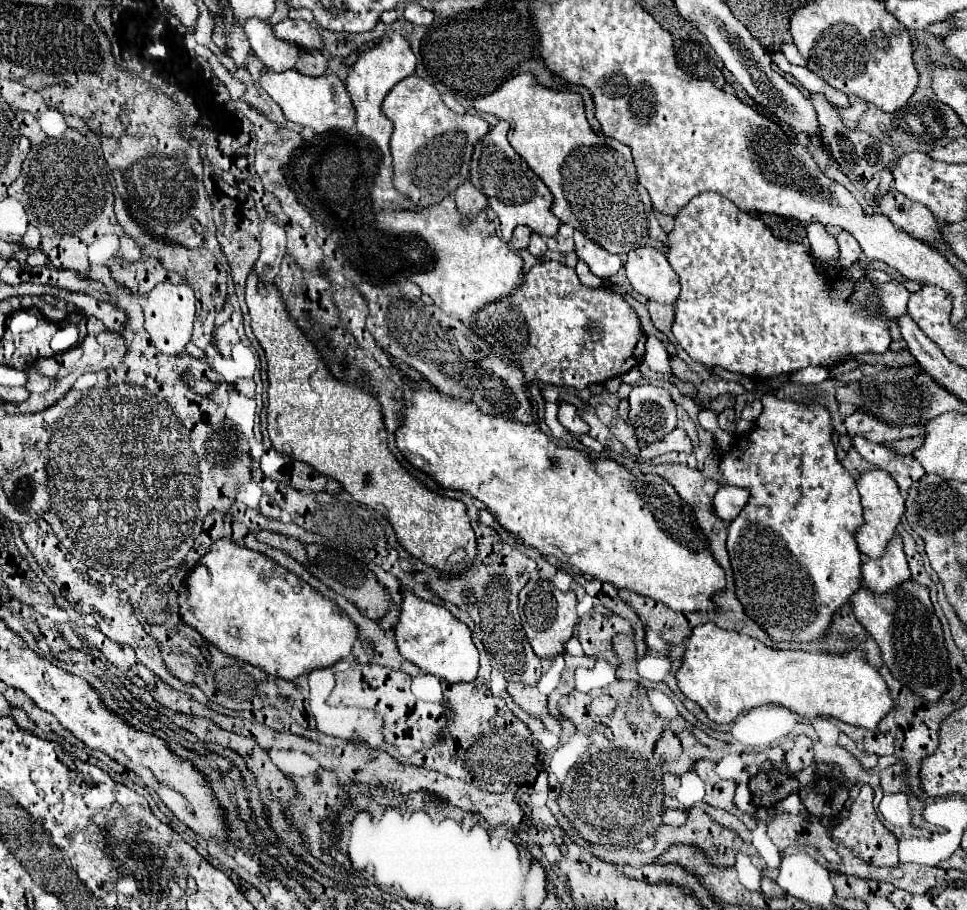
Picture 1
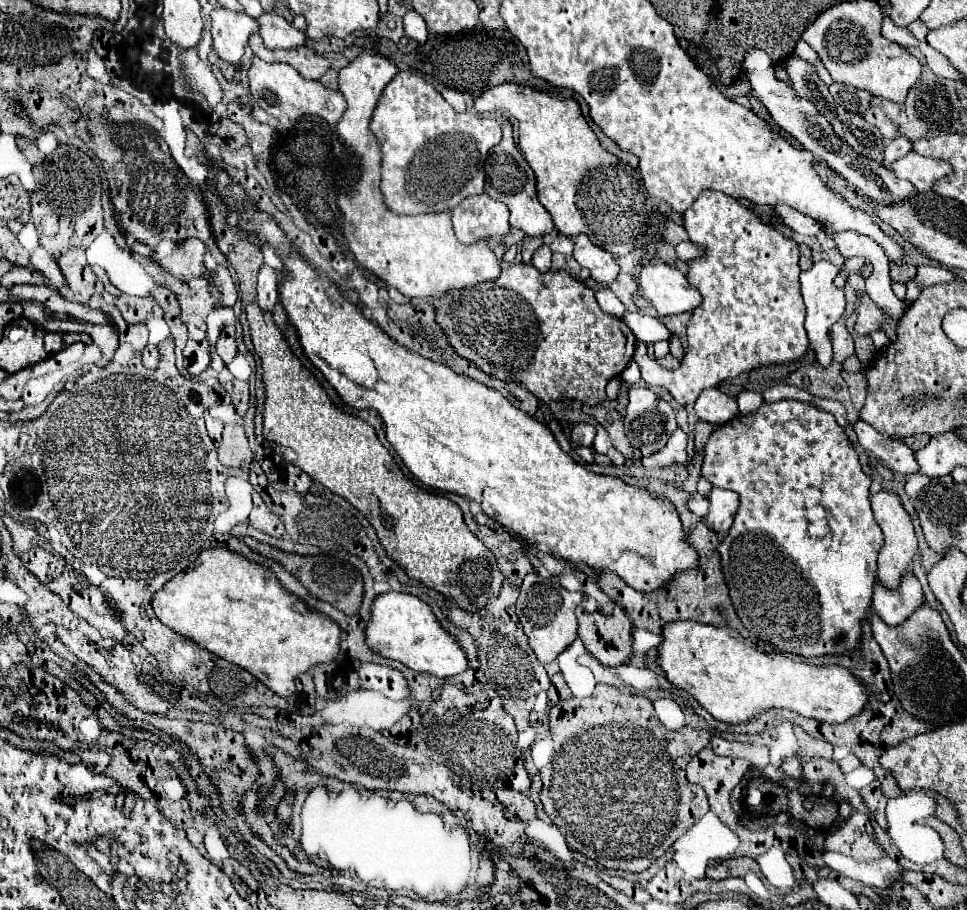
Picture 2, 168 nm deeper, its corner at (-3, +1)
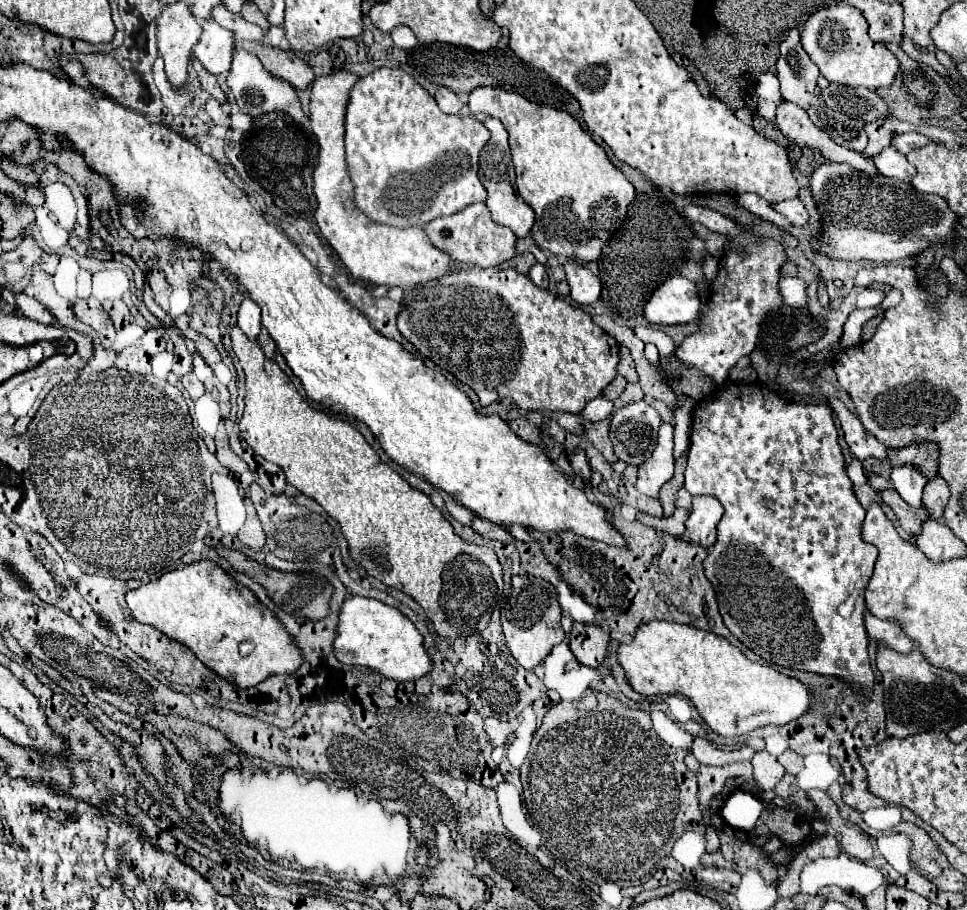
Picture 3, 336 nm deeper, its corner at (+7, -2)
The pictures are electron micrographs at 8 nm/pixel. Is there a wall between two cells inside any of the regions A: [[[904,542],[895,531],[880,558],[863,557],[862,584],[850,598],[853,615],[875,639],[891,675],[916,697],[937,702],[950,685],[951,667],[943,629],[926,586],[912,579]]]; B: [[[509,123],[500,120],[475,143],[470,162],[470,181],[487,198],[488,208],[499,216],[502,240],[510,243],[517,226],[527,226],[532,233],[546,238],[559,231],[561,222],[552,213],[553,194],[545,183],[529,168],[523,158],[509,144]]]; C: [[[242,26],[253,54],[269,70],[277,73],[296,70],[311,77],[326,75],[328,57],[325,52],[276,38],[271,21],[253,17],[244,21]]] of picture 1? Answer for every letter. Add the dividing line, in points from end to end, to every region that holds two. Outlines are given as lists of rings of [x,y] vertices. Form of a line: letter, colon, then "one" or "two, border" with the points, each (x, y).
A: two, border (911, 579), (908, 578), (895, 588), (882, 593), (872, 592), (862, 583)
B: one
C: one

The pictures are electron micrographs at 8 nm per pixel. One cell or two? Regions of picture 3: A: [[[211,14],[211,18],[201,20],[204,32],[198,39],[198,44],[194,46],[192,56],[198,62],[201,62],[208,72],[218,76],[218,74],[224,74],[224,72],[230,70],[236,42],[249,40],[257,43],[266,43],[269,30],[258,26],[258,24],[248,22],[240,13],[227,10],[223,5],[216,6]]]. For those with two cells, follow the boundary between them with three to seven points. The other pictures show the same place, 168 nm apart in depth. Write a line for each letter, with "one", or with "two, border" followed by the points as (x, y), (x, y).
A: two, border (211, 18), (213, 17), (222, 26), (229, 29), (234, 34), (236, 41)

